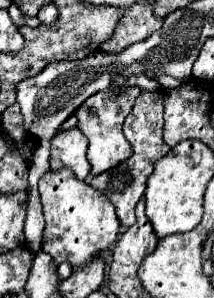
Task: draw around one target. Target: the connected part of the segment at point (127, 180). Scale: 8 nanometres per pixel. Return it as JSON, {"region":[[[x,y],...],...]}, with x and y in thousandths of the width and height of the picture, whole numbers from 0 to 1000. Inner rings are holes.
{"region":[[[664,305],[654,312],[654,326],[636,332],[636,352],[617,359],[617,372],[598,379],[598,393],[579,406],[579,460],[617,480],[617,500],[626,500],[617,527],[598,540],[561,547],[551,560],[467,581],[458,594],[439,594],[421,607],[458,641],[477,641],[542,688],[551,735],[589,762],[607,762],[626,748],[636,681],[673,654],[682,601],[701,594],[729,540],[757,534],[794,507],[794,493],[766,487],[766,473],[757,473],[757,419],[766,419],[766,399],[757,399],[757,372],[766,372],[757,326],[766,326],[757,305]]]}

